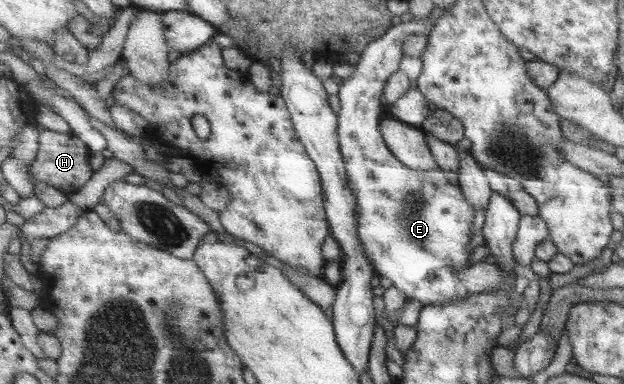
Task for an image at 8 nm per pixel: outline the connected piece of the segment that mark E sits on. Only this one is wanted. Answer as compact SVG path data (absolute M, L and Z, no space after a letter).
M428 17L412 18L405 23L390 25L380 37L366 44L366 48L359 53L359 61L353 66L352 74L339 81L337 93L340 110L337 113L336 137L346 169L346 181L355 198L356 237L360 239L364 255L370 259L374 273L390 279L392 287L400 290L405 297L419 301L422 306L462 301L470 296L455 275L468 267L470 251L466 247L470 241L474 210L465 201L458 185L448 183L445 172L440 168L430 171L411 170L400 163L383 142L378 124L380 113L384 110L381 103L382 87L388 76L399 70L402 40L410 34L427 34L431 27Z

